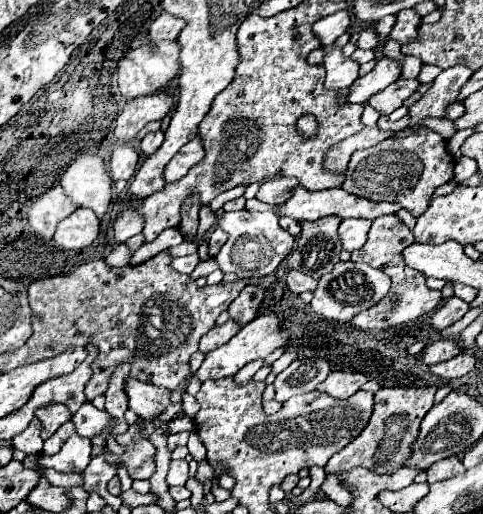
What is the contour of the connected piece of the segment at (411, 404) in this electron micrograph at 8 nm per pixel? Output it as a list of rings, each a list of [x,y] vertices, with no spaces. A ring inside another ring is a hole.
[[[435,386],[379,388],[375,392],[375,408],[369,424],[351,444],[347,444],[341,452],[331,456],[329,464],[325,466],[325,472],[337,474],[339,478],[343,478],[343,474],[347,474],[351,468],[357,468],[357,466],[363,466],[375,474],[393,474],[395,470],[405,466],[403,460],[411,456],[411,444],[419,434],[419,424],[435,404],[433,402],[435,392],[437,392]]]

